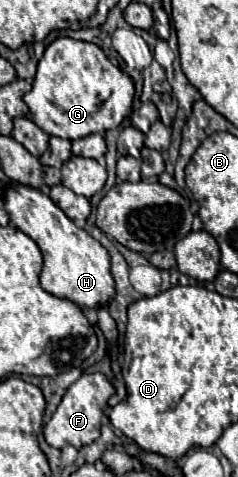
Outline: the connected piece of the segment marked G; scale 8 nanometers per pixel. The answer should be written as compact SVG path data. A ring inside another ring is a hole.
M60 37L48 45L38 63L32 89L24 95L30 119L48 135L68 141L116 129L130 113L132 99L132 79L114 67L98 45L70 37Z

